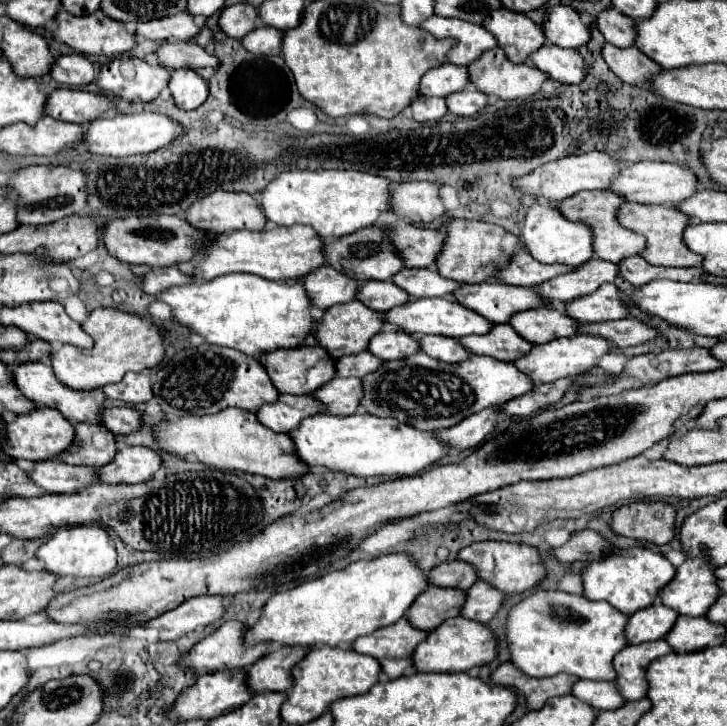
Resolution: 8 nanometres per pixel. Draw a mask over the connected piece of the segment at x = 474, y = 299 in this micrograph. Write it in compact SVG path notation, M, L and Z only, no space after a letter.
M476 283L462 285L454 293L456 301L464 307L472 307L494 323L508 323L512 315L528 309L548 307L550 303L534 289L514 287L506 283Z

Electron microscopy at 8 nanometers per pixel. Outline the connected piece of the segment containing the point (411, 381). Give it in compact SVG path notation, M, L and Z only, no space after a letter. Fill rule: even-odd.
M420 351L400 361L388 361L378 371L366 375L362 407L372 415L396 417L422 429L446 429L476 411L522 397L530 389L530 377L518 371L514 363L486 355L472 355L462 363L444 363Z

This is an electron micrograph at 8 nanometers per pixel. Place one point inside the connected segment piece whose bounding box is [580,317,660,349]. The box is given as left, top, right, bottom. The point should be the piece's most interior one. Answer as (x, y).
(628, 332)

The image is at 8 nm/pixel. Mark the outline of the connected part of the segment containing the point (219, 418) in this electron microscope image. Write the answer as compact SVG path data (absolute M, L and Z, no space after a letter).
M224 409L214 415L206 415L206 417L182 417L176 421L164 421L154 431L160 439L162 451L168 451L168 453L172 453L176 457L184 457L184 459L196 457L198 461L202 461L210 467L216 467L216 469L224 469L224 471L236 469L236 471L254 473L254 475L262 475L266 479L278 481L278 479L300 479L310 469L302 459L298 459L298 455L294 451L296 445L292 443L290 435L270 431L268 427L264 427L258 421L258 417L254 413L244 411L244 409Z

